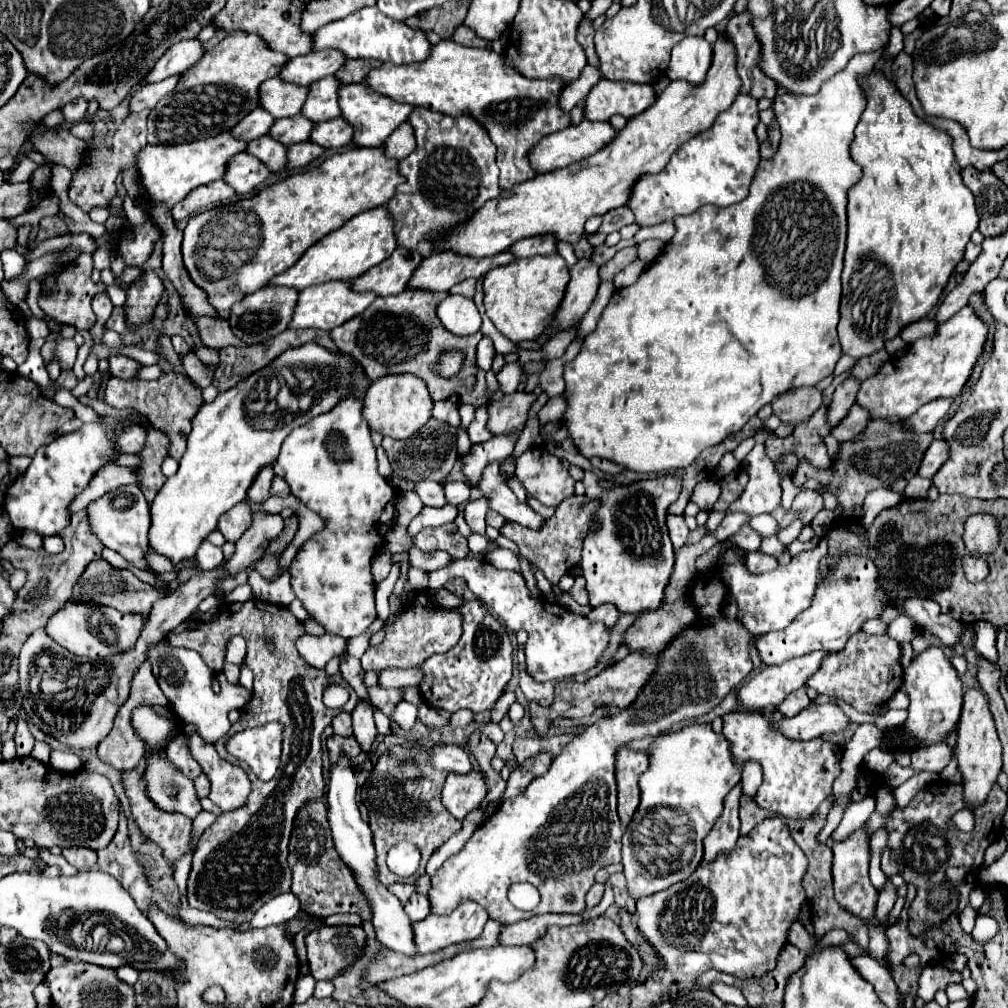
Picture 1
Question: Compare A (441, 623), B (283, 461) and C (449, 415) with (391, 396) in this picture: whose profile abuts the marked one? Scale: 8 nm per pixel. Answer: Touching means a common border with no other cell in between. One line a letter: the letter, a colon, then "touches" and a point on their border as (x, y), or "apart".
A: apart
B: touches (363, 416)
C: touches (432, 409)

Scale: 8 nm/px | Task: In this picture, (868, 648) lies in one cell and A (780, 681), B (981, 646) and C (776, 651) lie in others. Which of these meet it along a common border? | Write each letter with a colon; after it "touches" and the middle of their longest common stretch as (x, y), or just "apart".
A: touches (815, 671)
B: apart
C: touches (845, 643)

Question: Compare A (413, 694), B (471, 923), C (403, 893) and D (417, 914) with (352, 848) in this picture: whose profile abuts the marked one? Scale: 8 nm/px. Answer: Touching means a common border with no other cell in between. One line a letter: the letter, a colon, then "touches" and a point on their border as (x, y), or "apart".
A: apart
B: touches (412, 938)
C: touches (395, 895)
D: touches (407, 913)

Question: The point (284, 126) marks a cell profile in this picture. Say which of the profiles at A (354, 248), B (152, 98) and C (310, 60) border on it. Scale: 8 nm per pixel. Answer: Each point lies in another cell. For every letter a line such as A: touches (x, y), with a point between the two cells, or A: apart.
A: apart
B: apart
C: apart

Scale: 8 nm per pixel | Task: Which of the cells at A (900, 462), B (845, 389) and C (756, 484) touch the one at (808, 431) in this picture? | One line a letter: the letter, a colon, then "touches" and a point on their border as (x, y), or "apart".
A: touches (815, 465)
B: touches (826, 415)
C: touches (765, 451)

